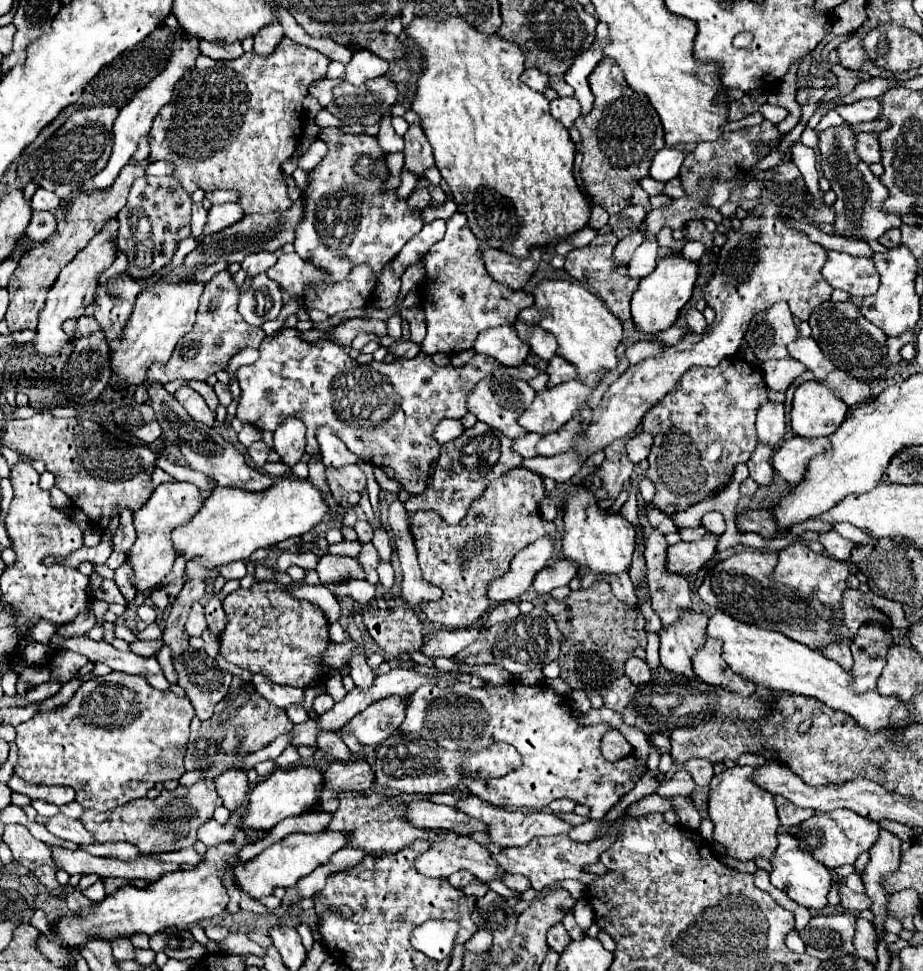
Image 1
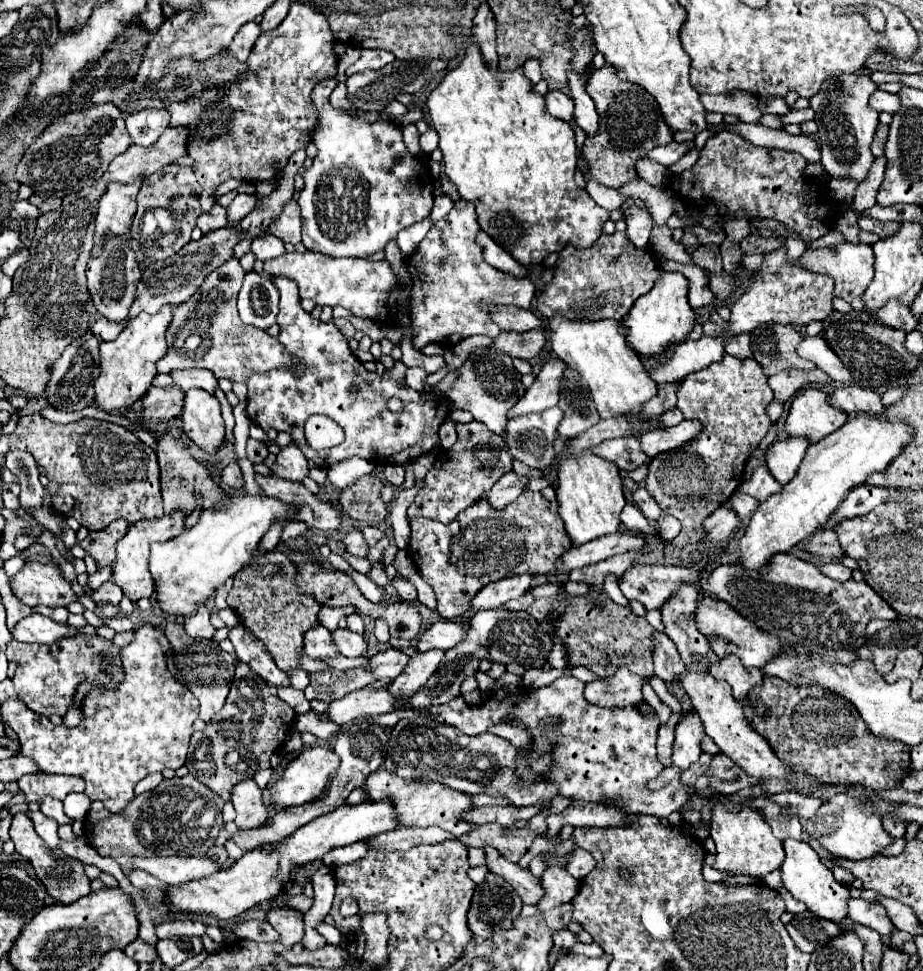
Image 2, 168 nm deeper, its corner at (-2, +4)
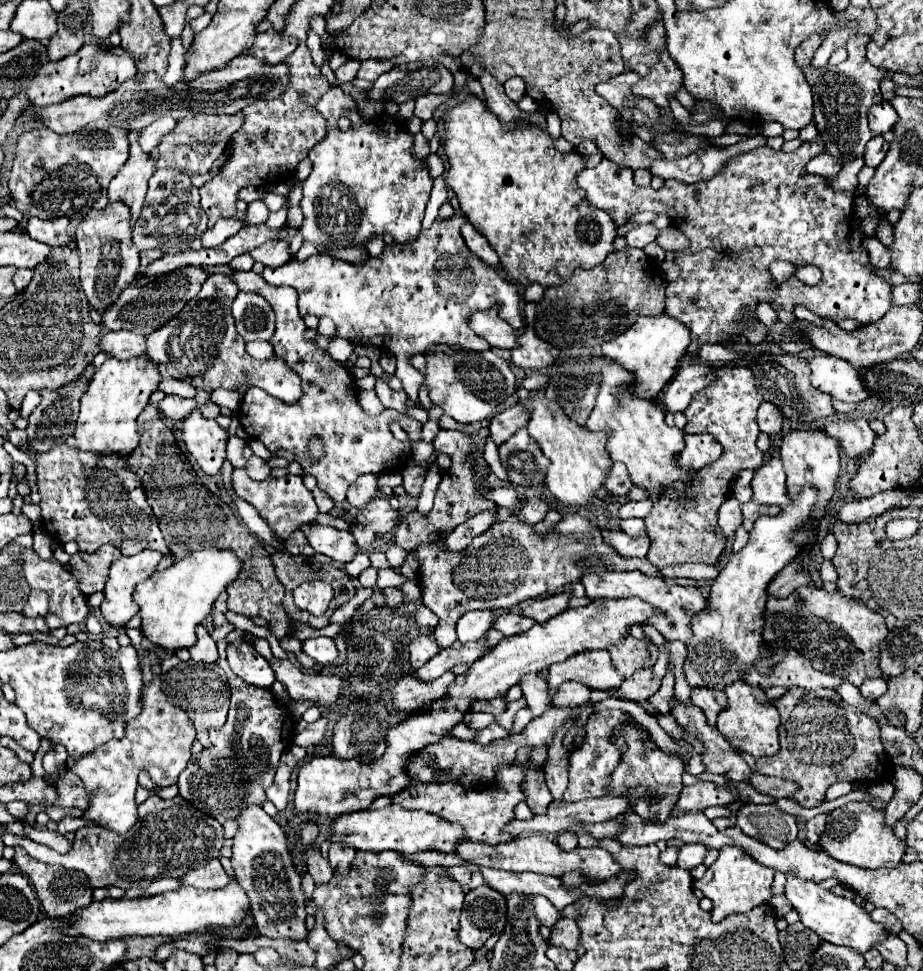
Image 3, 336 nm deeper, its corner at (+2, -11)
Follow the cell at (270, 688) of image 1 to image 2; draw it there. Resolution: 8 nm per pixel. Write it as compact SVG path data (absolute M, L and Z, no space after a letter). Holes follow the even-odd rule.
M242 625L230 629L228 639L232 641L238 659L244 661L254 673L264 677L264 681L274 687L290 687L288 675L276 667L272 657L268 657L264 645L260 645L260 641L256 641L256 637L252 637L252 633L248 633Z

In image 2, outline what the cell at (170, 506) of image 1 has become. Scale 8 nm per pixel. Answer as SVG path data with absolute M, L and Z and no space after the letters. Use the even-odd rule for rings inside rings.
M176 509L170 515L164 517L154 517L154 519L140 519L138 523L132 523L126 537L118 541L116 545L116 565L114 565L114 575L112 581L122 587L124 595L130 597L132 601L138 601L142 597L152 597L156 583L152 573L148 571L148 557L150 557L150 545L152 543L162 543L168 541L170 537L174 537L176 533L182 533L186 529L186 515Z

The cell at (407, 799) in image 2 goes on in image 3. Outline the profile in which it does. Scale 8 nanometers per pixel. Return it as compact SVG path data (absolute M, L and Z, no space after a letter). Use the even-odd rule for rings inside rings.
M516 762L504 766L498 774L492 786L488 788L476 788L468 790L460 782L430 782L422 784L418 782L414 788L408 788L400 794L396 794L392 800L396 804L402 804L408 810L428 810L436 812L444 820L452 820L462 824L466 838L472 842L486 842L486 844L498 844L498 842L508 842L514 836L504 832L502 828L514 820L514 808L526 800L522 792L522 782L524 782L524 768L518 766Z

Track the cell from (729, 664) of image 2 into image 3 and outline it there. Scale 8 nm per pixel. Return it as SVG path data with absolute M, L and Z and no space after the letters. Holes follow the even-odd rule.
M738 680L736 684L730 684L726 688L728 696L728 708L720 712L718 716L718 730L722 736L730 742L730 746L738 752L746 752L754 758L762 756L774 756L780 752L778 744L778 726L780 726L780 714L776 706L766 698L764 688L750 686L744 680Z

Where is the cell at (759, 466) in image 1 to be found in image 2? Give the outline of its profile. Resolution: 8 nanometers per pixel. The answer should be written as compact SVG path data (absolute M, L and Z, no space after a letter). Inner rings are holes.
M760 465L752 471L752 477L742 485L742 491L744 493L750 493L752 497L756 497L758 501L764 501L768 499L770 495L778 493L782 489L782 485L770 475L768 467L766 465Z

